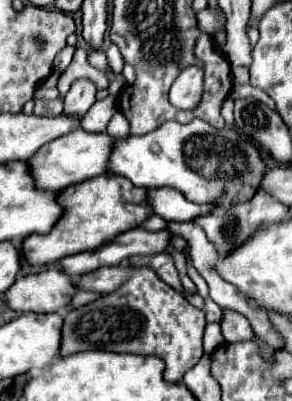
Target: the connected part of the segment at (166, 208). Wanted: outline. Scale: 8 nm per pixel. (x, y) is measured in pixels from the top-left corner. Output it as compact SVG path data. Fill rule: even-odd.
M172 187L150 189L146 195L146 203L154 215L160 215L168 221L194 221L220 209L220 205L216 203L190 203L180 191L174 191Z

